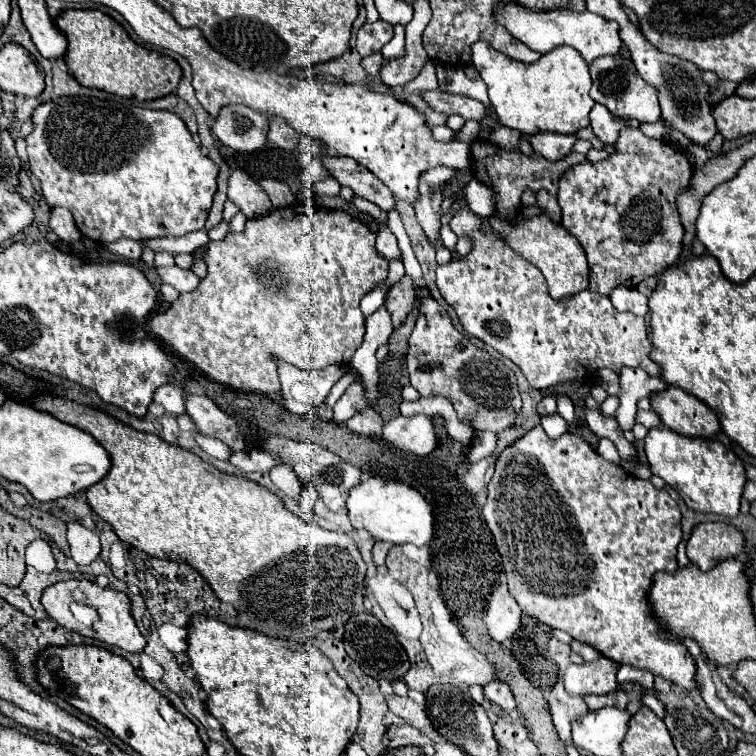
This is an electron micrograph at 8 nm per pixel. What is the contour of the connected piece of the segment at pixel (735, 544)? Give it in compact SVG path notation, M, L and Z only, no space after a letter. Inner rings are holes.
M704 522L692 530L688 540L688 558L700 570L710 570L718 562L742 554L742 534L724 522Z

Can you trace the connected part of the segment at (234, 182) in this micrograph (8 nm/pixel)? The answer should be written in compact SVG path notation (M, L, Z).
M234 170L228 182L228 200L234 202L246 218L260 218L272 212L274 206L268 194L242 170Z

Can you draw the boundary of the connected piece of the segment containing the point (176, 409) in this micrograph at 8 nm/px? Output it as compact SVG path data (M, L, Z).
M164 384L154 392L154 402L160 404L168 414L172 416L180 416L184 414L184 394L180 388L172 386L172 384Z

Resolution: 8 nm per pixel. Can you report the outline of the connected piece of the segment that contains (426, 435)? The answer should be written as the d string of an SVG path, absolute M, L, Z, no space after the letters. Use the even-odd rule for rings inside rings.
M422 414L410 418L398 416L396 420L386 422L382 438L394 448L414 456L428 456L438 446L432 420Z

